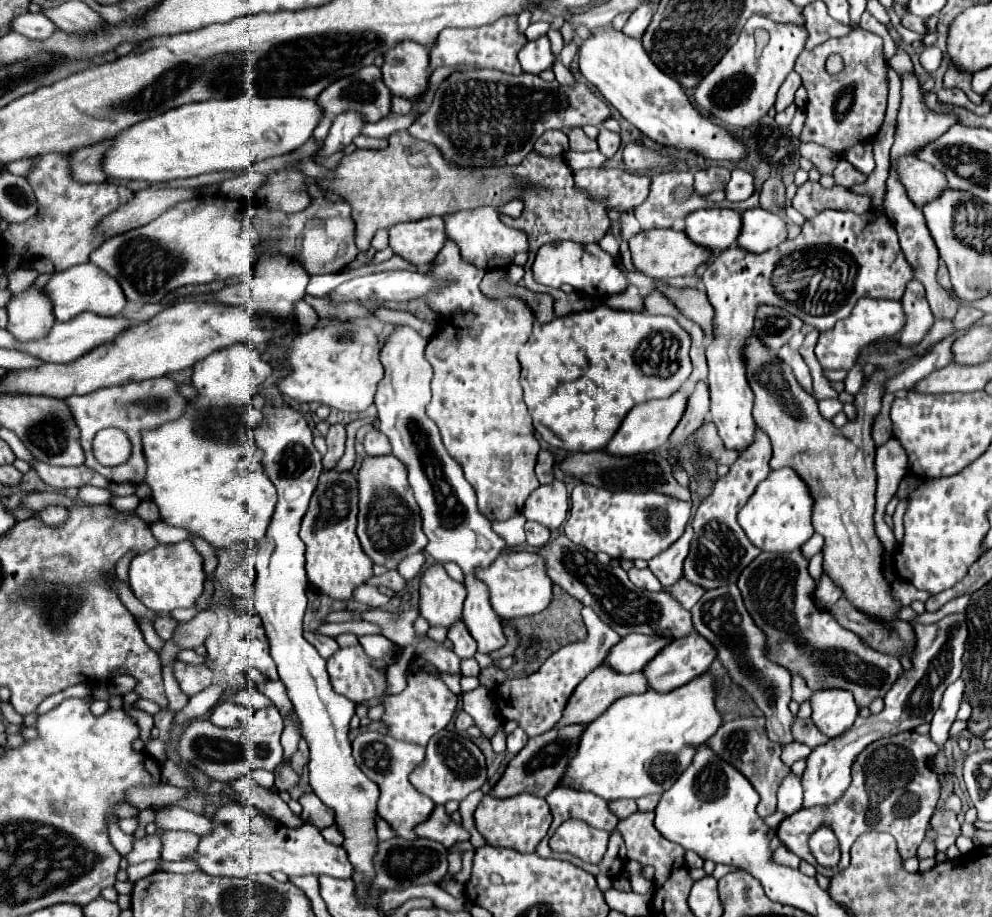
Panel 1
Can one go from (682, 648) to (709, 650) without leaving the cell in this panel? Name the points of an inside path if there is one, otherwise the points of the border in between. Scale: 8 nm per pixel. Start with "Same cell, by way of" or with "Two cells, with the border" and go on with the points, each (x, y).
Same cell, by way of (696, 647)

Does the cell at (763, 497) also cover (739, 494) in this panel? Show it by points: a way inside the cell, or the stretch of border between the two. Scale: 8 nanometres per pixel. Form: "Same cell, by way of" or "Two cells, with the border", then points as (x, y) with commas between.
Two cells, with the border (762, 552), (745, 535), (743, 528), (738, 522), (738, 514), (772, 470)

